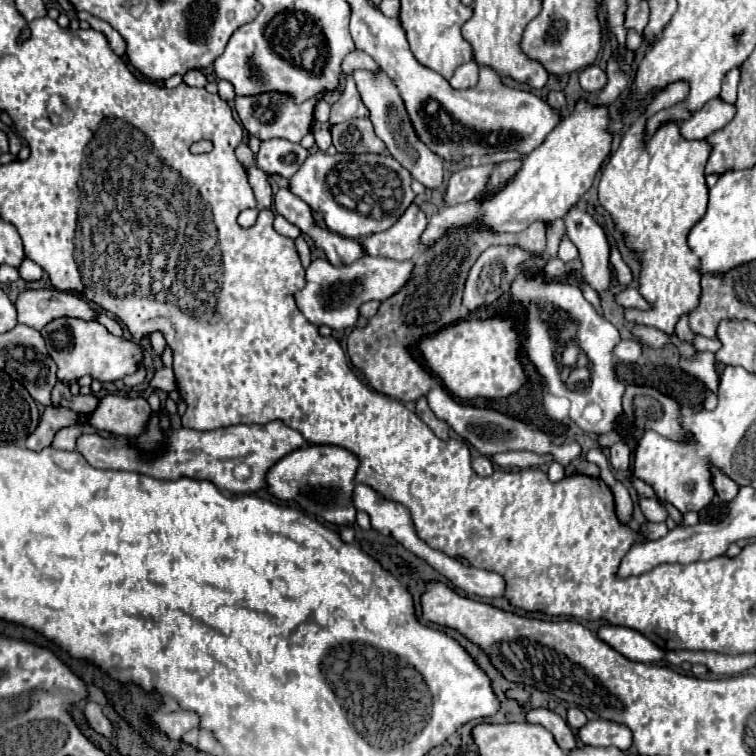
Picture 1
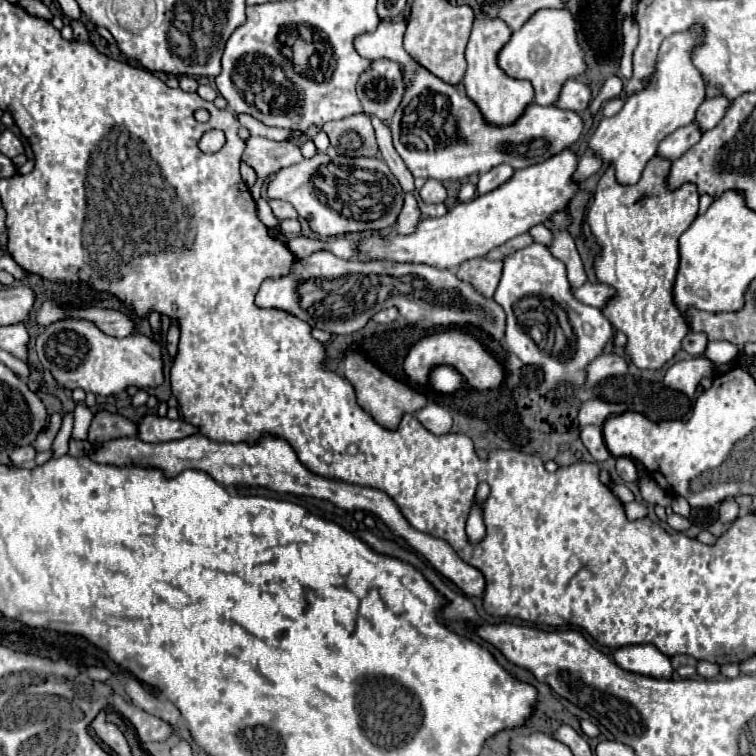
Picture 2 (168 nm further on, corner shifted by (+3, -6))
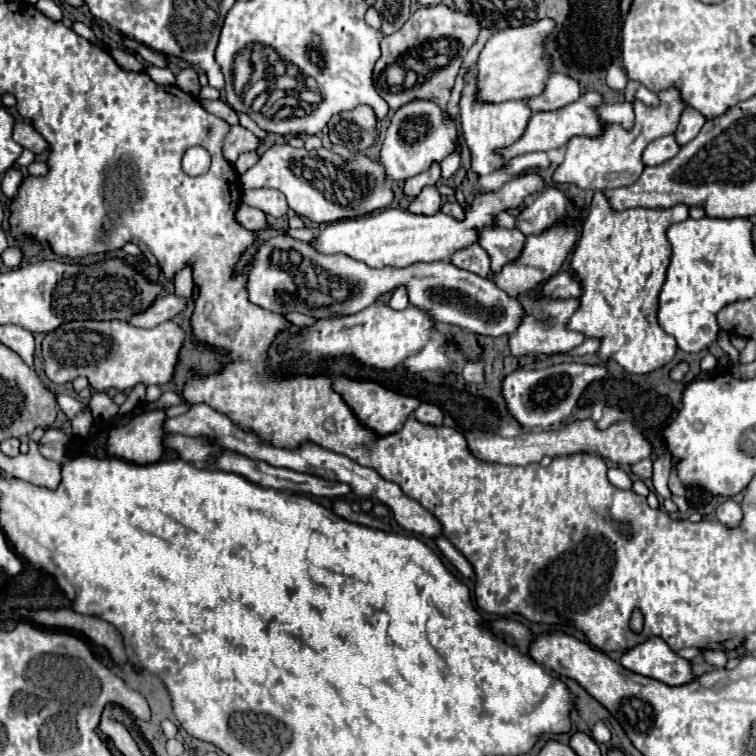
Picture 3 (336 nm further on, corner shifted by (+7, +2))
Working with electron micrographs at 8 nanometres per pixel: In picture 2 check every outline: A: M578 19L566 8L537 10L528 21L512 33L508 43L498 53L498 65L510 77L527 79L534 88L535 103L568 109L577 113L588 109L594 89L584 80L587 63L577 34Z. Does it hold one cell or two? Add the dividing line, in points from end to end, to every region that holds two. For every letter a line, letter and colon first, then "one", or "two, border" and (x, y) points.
A: two, border (579, 79), (571, 78), (563, 85), (556, 103)

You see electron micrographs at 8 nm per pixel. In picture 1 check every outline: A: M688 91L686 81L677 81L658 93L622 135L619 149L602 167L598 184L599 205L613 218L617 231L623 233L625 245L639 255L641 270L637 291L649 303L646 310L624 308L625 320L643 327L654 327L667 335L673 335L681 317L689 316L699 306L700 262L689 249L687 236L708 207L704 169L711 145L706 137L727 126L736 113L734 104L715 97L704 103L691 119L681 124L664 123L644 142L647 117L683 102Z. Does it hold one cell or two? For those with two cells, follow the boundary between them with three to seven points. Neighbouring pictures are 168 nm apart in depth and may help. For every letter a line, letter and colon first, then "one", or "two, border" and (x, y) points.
A: two, border (679, 124), (678, 130), (683, 137), (689, 140), (705, 140)

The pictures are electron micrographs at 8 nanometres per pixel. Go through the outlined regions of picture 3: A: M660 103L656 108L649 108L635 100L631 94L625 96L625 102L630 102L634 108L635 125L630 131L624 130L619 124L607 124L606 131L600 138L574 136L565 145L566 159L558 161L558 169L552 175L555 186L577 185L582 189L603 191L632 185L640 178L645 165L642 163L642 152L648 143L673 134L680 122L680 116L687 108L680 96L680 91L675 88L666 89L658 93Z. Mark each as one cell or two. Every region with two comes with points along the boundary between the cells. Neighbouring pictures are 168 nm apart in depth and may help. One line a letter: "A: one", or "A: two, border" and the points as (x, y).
A: one

